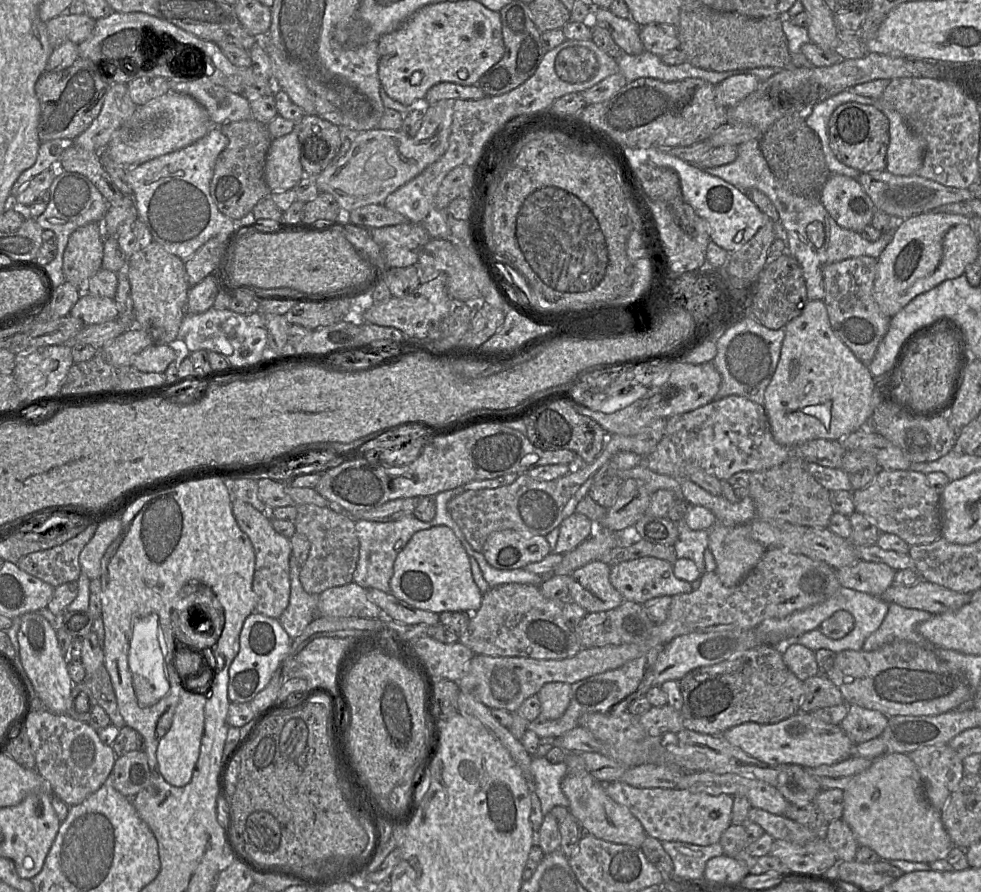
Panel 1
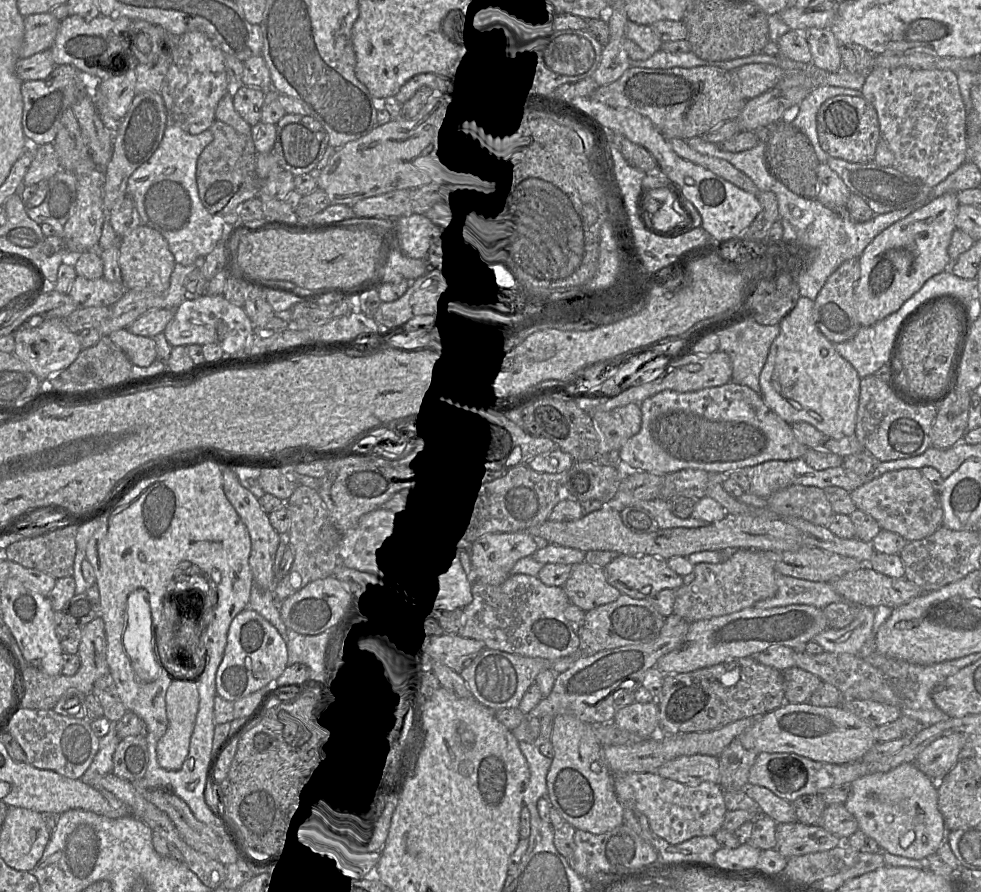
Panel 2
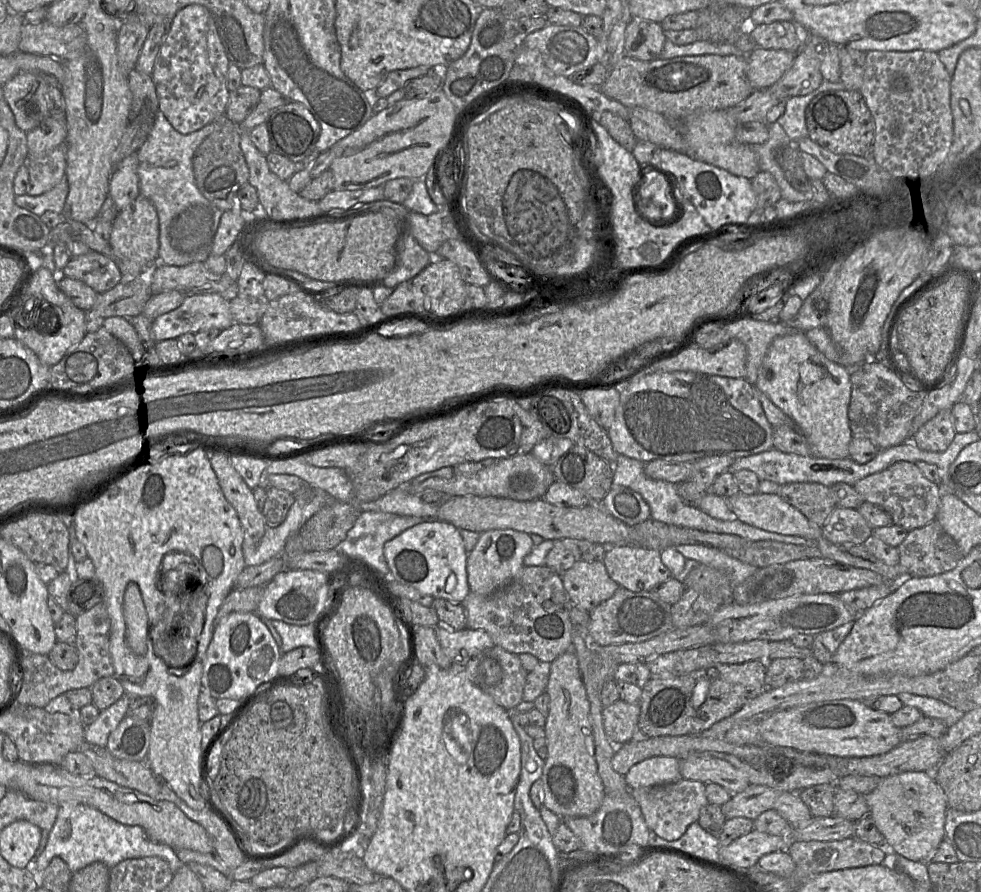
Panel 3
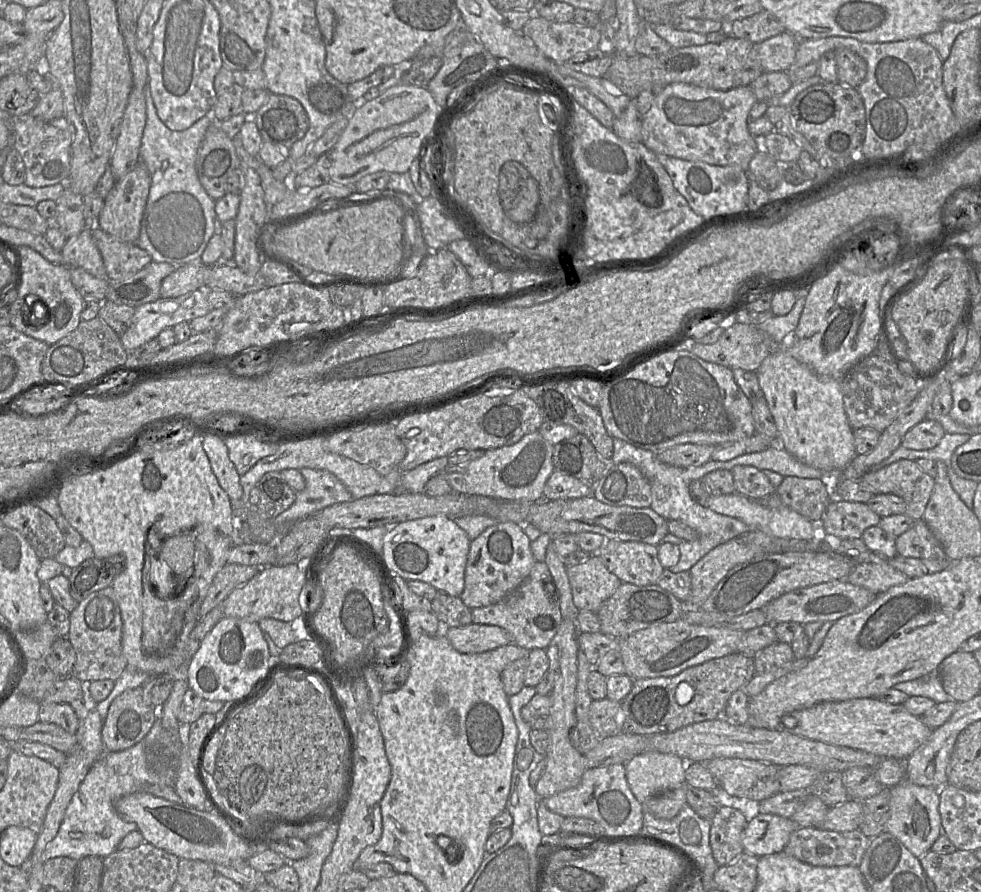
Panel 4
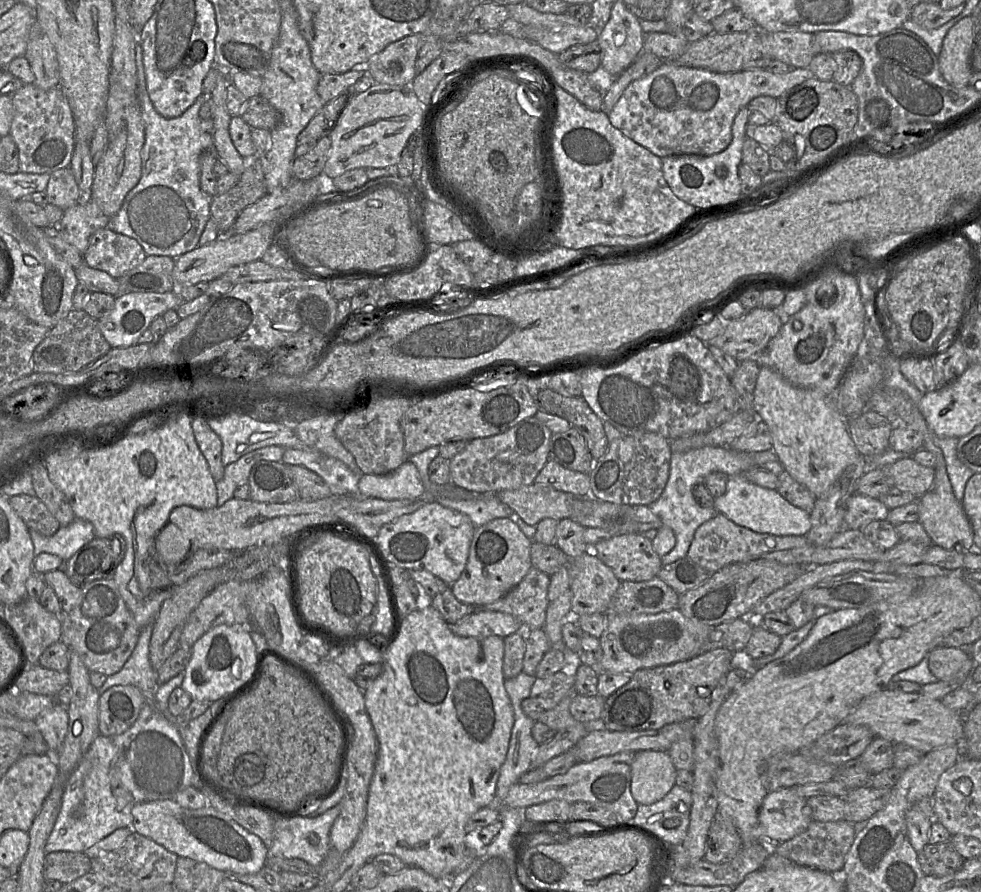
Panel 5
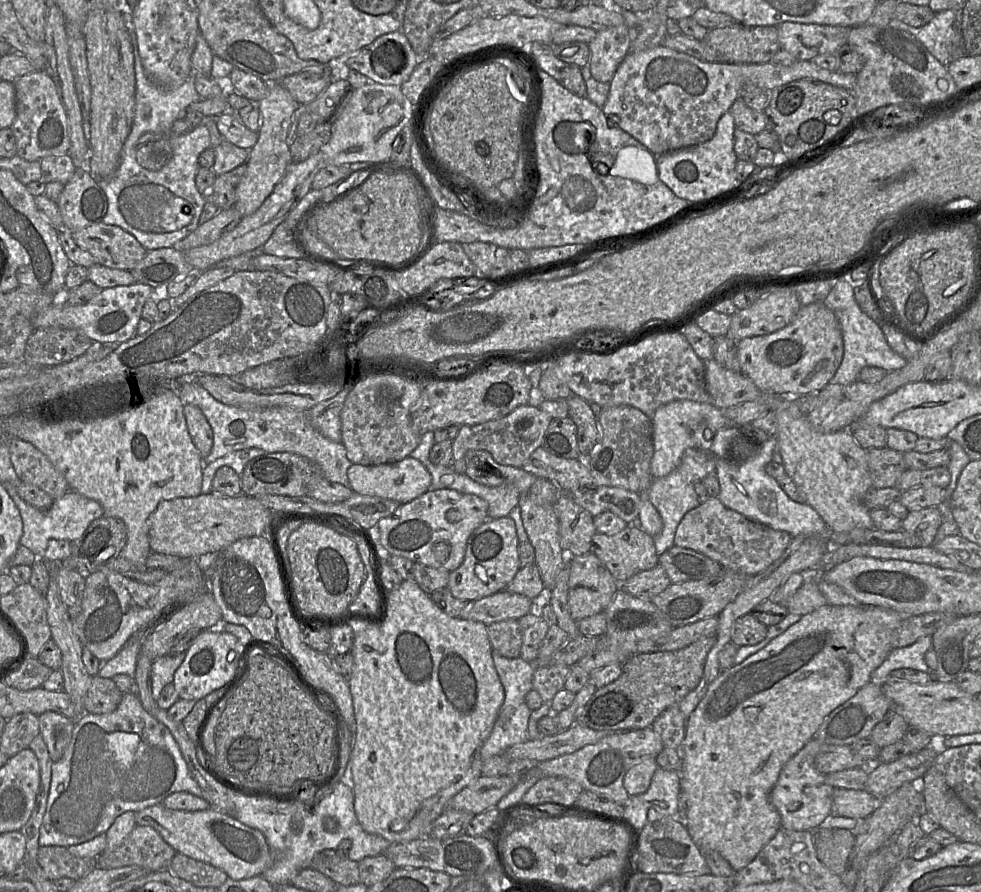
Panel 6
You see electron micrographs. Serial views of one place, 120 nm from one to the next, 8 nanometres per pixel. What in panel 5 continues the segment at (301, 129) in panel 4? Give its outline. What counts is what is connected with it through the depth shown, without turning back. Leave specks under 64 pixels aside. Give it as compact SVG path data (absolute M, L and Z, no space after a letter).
M261 95L248 99L240 117L251 127L272 131L280 124L282 114Z

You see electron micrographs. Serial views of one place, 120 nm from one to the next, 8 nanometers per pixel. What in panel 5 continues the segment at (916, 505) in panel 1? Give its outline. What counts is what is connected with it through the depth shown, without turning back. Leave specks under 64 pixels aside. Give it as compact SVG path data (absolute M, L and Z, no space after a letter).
M913 457L902 458L887 467L891 486L921 498L932 487L935 470L917 463Z

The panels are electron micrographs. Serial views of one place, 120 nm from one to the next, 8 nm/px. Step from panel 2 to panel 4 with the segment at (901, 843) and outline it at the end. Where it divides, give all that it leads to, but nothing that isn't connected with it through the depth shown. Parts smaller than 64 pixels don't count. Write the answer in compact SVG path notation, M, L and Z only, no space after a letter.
M904 779L890 788L889 812L885 819L884 831L897 838L916 858L925 855L942 833L939 813L939 790L919 786Z

